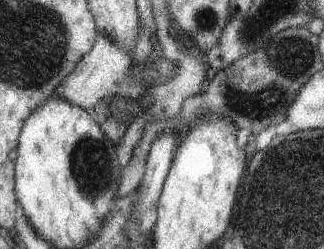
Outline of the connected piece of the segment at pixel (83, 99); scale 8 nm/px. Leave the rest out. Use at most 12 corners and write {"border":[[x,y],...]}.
{"border":[[110,38],[58,87],[88,112],[108,96],[141,98],[134,58]]}

